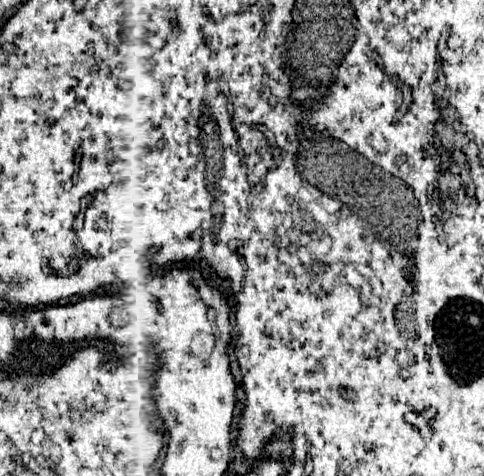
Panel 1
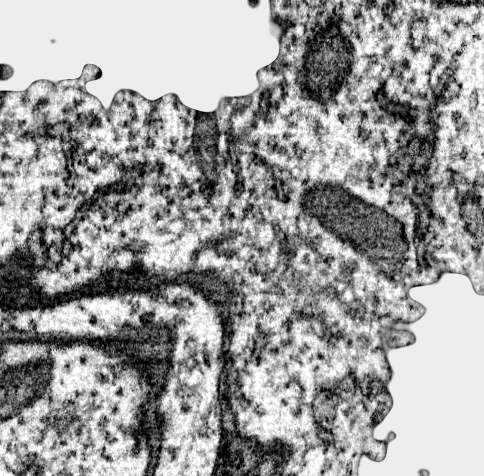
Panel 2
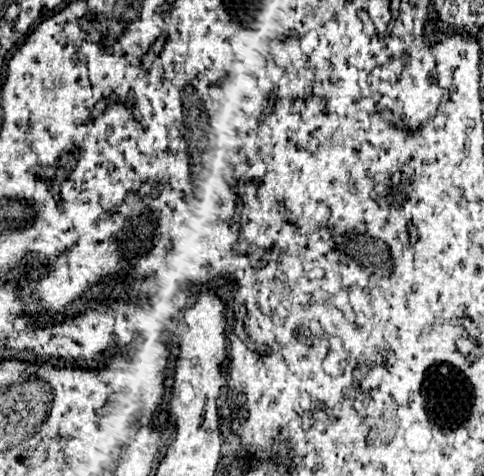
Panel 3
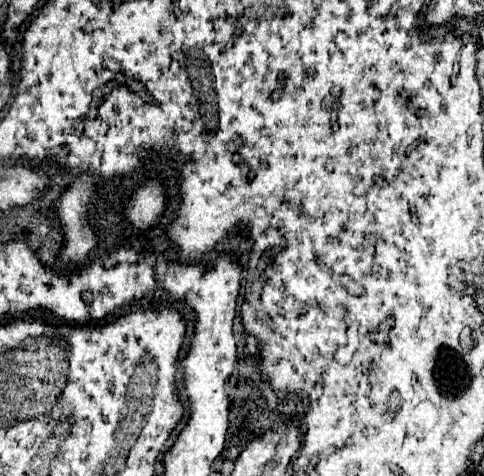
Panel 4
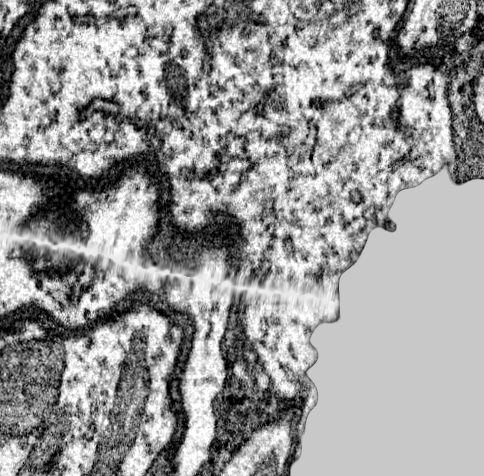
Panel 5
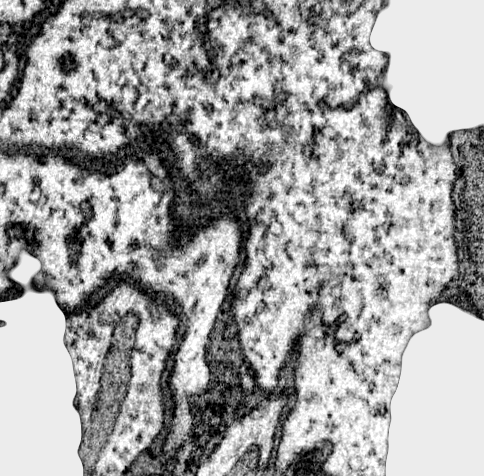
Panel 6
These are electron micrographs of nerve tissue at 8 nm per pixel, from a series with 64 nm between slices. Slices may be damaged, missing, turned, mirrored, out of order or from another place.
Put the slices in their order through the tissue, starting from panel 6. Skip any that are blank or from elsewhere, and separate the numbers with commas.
6, 5, 4, 3, 2, 1

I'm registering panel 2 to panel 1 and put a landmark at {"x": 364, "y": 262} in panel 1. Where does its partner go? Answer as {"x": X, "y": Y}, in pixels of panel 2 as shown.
{"x": 354, "y": 297}

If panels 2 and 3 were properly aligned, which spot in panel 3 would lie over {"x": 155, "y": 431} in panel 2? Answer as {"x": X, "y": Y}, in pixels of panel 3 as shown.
{"x": 149, "y": 450}

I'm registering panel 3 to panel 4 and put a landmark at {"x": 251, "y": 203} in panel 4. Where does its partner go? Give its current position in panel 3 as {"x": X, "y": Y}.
{"x": 247, "y": 223}

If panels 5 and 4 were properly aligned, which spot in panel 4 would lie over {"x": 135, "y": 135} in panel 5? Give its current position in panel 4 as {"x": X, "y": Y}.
{"x": 158, "y": 122}

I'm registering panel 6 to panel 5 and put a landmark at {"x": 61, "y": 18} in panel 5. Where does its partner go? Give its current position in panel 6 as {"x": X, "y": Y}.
{"x": 71, "y": 11}

